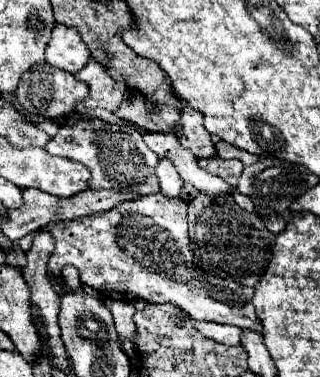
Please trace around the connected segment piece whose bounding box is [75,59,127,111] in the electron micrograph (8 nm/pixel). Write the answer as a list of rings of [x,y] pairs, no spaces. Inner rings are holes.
[[[89,59],[89,63],[75,73],[75,79],[89,85],[89,97],[83,101],[87,109],[103,107],[107,111],[117,111],[127,91],[127,85],[111,79],[111,75],[103,71],[103,67],[95,63],[95,59]]]

